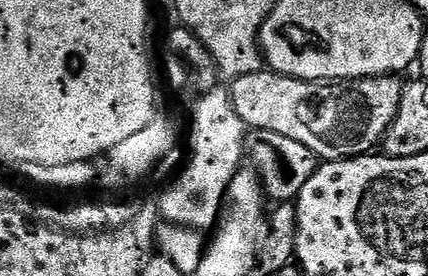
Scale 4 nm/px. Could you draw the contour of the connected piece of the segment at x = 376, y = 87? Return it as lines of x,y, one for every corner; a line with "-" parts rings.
264,70
261,72
247,74
245,77
237,77
235,80
230,81
229,91
231,94
231,101
233,102
237,114
242,118
244,124
248,129
261,131
272,131
273,134
284,135
285,138
296,139
297,142
303,146
307,146
309,150
313,152
320,161
326,162
328,160
350,160
352,156
360,154
367,154
372,151
371,148
382,141
384,134
391,128
391,123
397,118
399,113
399,107
403,104
403,89
405,87
404,81
399,81
398,75
386,75
386,76
371,76
361,77
354,80
332,80
330,82
324,82
322,80
299,80
291,76
285,76
279,72
272,70

